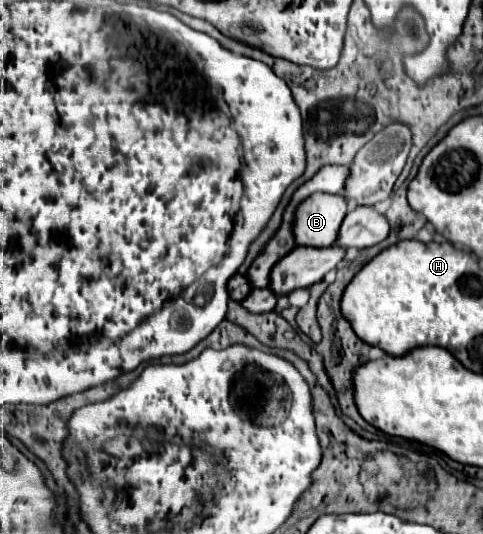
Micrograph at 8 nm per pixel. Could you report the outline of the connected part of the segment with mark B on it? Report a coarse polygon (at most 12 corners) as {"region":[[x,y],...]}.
{"region":[[312,194],[294,220],[298,246],[332,246],[344,196]]}

